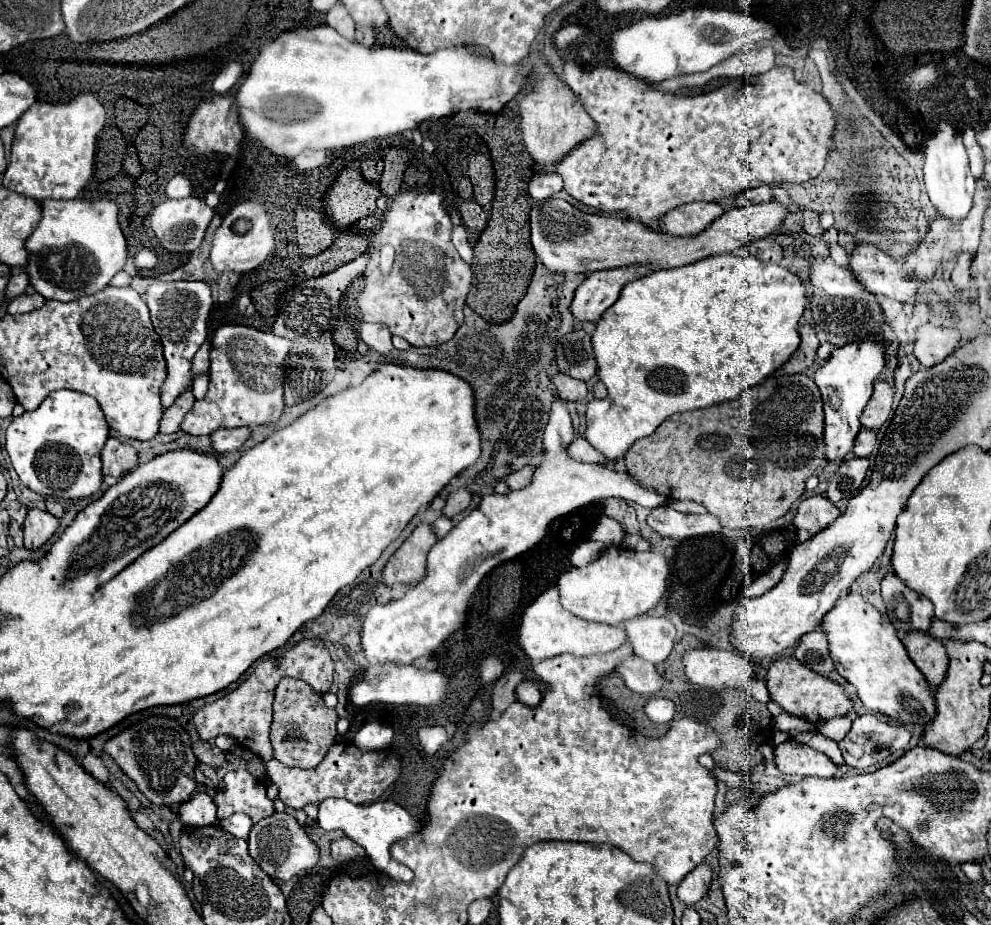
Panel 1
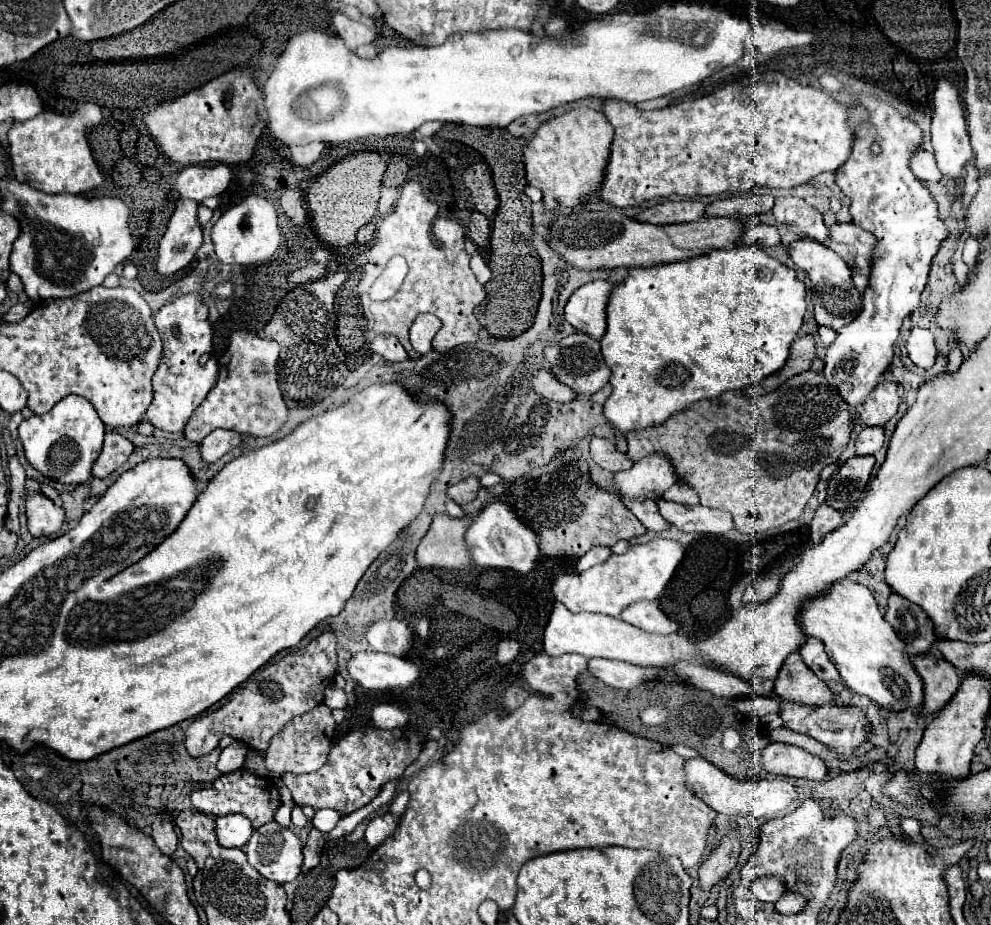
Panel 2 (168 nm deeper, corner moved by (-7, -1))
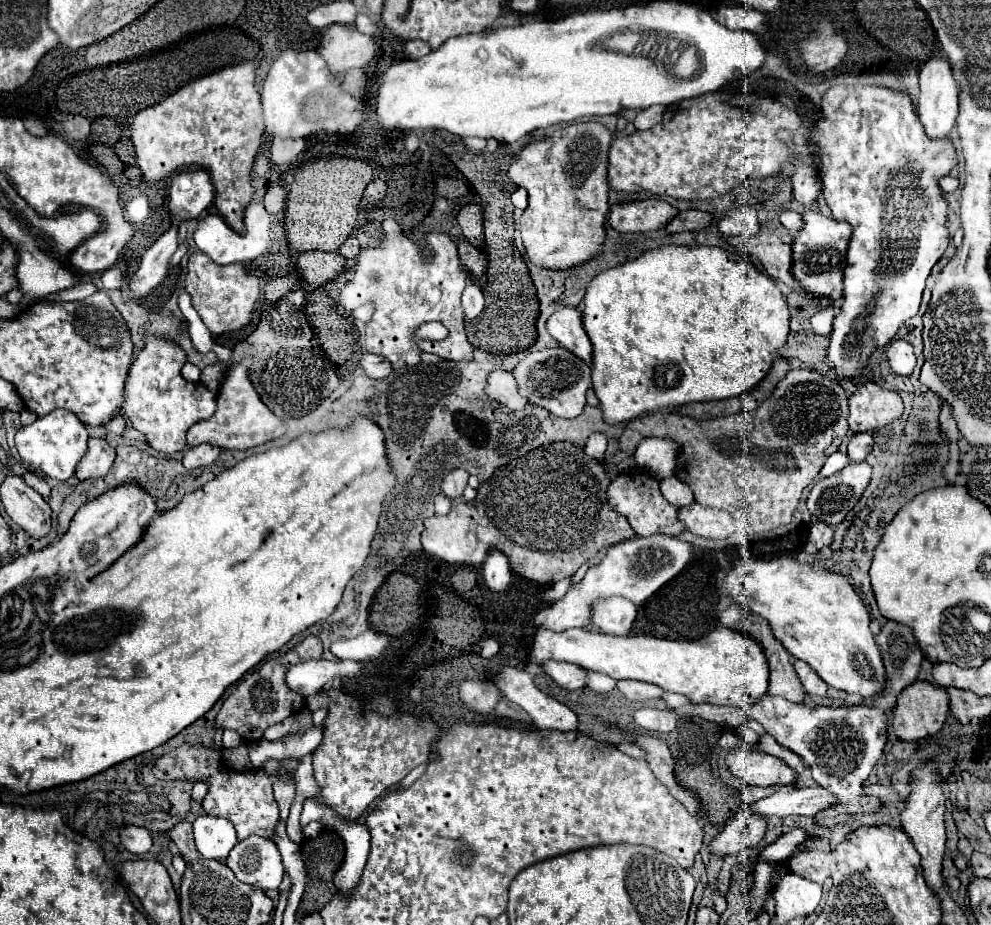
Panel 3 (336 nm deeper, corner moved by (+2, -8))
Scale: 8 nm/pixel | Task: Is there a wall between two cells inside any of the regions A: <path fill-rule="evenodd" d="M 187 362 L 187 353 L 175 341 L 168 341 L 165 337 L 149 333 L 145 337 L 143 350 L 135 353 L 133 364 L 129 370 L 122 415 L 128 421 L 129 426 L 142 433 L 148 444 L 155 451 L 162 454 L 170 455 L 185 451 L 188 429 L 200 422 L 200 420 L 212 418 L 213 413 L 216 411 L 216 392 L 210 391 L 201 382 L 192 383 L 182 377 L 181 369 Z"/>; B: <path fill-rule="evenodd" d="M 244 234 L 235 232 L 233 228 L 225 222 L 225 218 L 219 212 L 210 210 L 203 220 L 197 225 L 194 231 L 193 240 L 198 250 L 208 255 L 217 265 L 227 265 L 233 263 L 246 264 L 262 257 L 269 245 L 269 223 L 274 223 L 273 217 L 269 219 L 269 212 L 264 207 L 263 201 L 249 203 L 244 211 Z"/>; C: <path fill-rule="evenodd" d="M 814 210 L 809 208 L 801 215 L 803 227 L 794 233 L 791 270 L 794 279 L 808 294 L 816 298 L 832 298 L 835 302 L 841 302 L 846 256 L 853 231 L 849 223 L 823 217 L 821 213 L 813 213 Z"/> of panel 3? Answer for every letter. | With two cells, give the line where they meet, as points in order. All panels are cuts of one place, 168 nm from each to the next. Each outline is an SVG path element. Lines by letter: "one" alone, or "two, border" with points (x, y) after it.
A: one
B: one
C: one

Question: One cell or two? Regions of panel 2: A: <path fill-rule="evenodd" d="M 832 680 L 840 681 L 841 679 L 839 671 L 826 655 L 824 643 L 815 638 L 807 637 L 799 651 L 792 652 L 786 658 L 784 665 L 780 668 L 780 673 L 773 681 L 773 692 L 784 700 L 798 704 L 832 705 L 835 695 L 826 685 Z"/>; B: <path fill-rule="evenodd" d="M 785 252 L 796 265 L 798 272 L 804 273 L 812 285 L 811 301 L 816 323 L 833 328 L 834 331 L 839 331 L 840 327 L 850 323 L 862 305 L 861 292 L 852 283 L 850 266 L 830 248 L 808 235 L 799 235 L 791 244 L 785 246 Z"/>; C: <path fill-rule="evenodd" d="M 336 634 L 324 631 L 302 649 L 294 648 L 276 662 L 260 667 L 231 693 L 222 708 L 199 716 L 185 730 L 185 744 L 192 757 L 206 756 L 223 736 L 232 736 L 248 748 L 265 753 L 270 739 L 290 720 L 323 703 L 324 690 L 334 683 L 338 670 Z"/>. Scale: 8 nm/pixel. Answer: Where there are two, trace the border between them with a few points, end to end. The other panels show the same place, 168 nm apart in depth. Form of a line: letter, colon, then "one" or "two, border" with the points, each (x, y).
A: two, border (799, 651), (801, 659), (826, 683)
B: one
C: one

